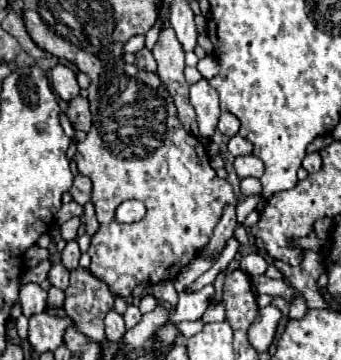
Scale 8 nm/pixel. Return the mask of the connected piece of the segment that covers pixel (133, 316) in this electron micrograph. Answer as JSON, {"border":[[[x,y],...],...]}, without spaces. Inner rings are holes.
{"border":[[[127,305],[127,311],[123,313],[123,319],[125,319],[125,327],[127,327],[127,329],[131,329],[133,325],[137,325],[139,319],[141,319],[141,315],[139,315],[139,307],[135,307],[135,305]]]}

